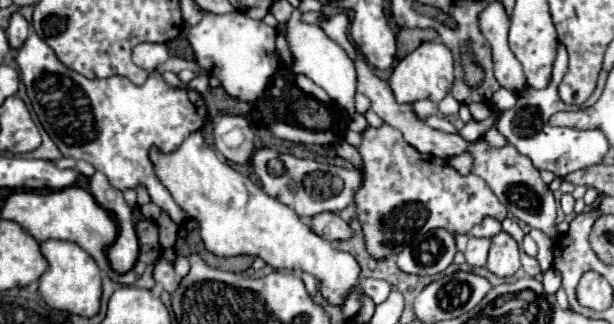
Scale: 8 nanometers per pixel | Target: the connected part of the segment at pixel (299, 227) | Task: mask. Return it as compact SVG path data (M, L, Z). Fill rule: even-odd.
M201 132L191 134L177 150L173 152L161 152L159 148L149 150L149 158L153 160L155 174L159 176L161 184L169 190L177 206L191 218L195 218L201 224L201 230L207 232L213 230L211 238L201 238L205 248L213 252L215 256L239 256L239 254L253 254L263 258L269 266L277 270L301 270L309 272L317 278L321 294L331 302L331 304L343 304L347 292L353 286L359 286L359 264L355 258L347 252L337 252L331 248L331 242L317 236L307 222L303 222L291 208L285 204L277 202L275 198L267 196L259 186L255 186L247 176L235 172L227 162L219 158L215 150L211 150L205 142Z

